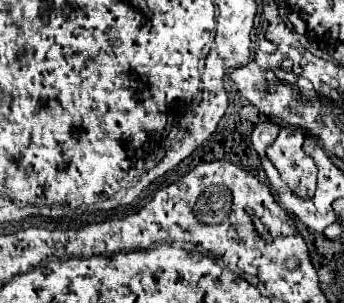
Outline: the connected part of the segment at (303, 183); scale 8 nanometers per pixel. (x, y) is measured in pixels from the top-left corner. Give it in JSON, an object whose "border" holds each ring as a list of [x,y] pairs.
{"border":[[[284,127],[278,139],[266,149],[270,159],[270,151],[278,151],[274,165],[282,177],[282,181],[302,199],[310,199],[316,189],[316,163],[302,151],[306,135],[298,127]]]}

